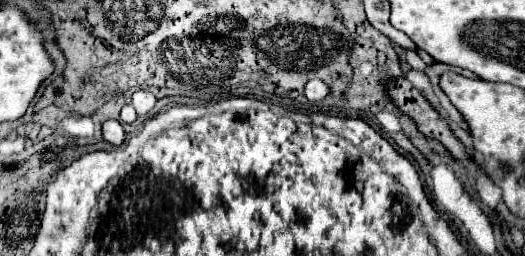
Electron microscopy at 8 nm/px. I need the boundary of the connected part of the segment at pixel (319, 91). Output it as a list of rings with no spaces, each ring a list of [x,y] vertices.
[[[310,80],[310,82],[306,84],[306,98],[312,100],[312,102],[318,102],[318,100],[326,98],[328,92],[330,92],[330,88],[328,88],[328,84],[322,82],[322,80]]]

